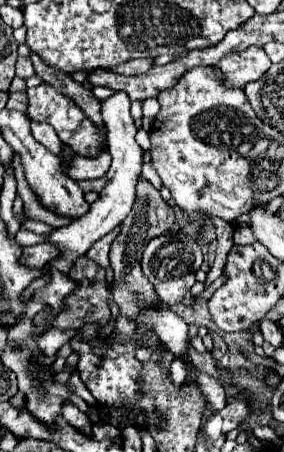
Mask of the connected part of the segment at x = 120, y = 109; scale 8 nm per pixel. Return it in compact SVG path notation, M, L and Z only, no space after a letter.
M114 91L114 95L104 99L102 101L102 117L104 117L104 123L106 123L106 129L108 129L108 153L112 155L112 165L110 165L110 169L106 173L108 183L100 191L100 197L90 205L88 215L84 215L80 219L74 219L70 225L54 229L52 233L44 235L44 239L48 243L56 245L56 249L60 253L46 267L54 267L60 273L70 273L76 259L86 255L86 251L98 239L102 239L106 233L110 233L114 227L118 227L122 223L124 215L128 215L128 211L132 209L134 187L136 187L136 179L138 179L140 169L142 169L142 149L134 139L136 125L134 125L134 119L130 115L130 99L128 99L128 95L124 91Z

